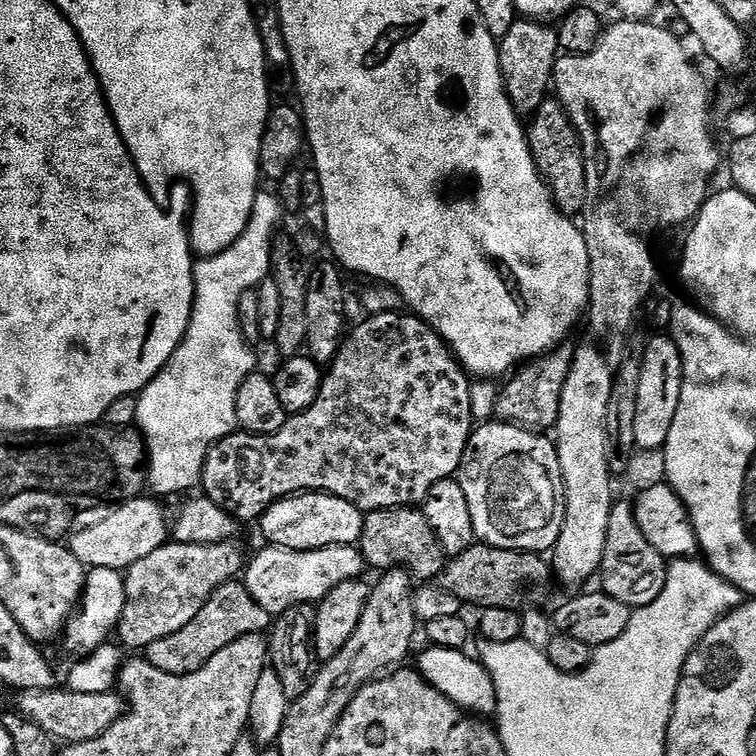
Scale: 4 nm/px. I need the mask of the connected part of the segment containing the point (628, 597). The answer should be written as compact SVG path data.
M617 499L610 510L610 522L606 530L606 548L602 554L600 571L598 573L599 587L610 598L618 598L618 602L627 604L635 610L644 608L666 586L669 561L664 559L650 542L646 542L634 518L632 504L629 501Z

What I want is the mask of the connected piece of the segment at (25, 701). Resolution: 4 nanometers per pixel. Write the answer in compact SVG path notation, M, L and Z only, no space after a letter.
M57 686L49 688L46 692L38 690L16 692L14 698L16 698L15 711L30 722L42 726L46 734L50 734L56 741L65 745L98 738L110 726L114 726L118 717L125 715L126 712L125 701L112 690L98 694L80 694Z

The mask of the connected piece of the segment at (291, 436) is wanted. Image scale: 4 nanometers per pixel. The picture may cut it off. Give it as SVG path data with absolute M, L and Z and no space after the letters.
M403 311L383 312L377 316L369 315L356 329L343 337L338 354L327 365L324 372L324 381L318 390L318 398L310 410L289 415L288 421L269 436L255 436L253 432L237 430L232 435L222 438L206 454L204 474L202 477L202 492L209 500L213 500L219 508L230 513L238 522L244 520L259 521L260 516L274 502L285 500L287 496L294 496L301 492L325 492L338 498L346 498L361 512L367 514L377 512L383 508L407 508L419 505L430 494L430 490L438 482L455 477L460 471L462 454L466 450L468 440L472 437L474 421L472 418L472 384L469 373L460 367L459 360L452 355L451 348L444 339L432 329L426 321L415 314L404 316Z

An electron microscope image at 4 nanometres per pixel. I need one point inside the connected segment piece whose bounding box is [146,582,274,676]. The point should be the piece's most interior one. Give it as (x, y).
(231, 613)

